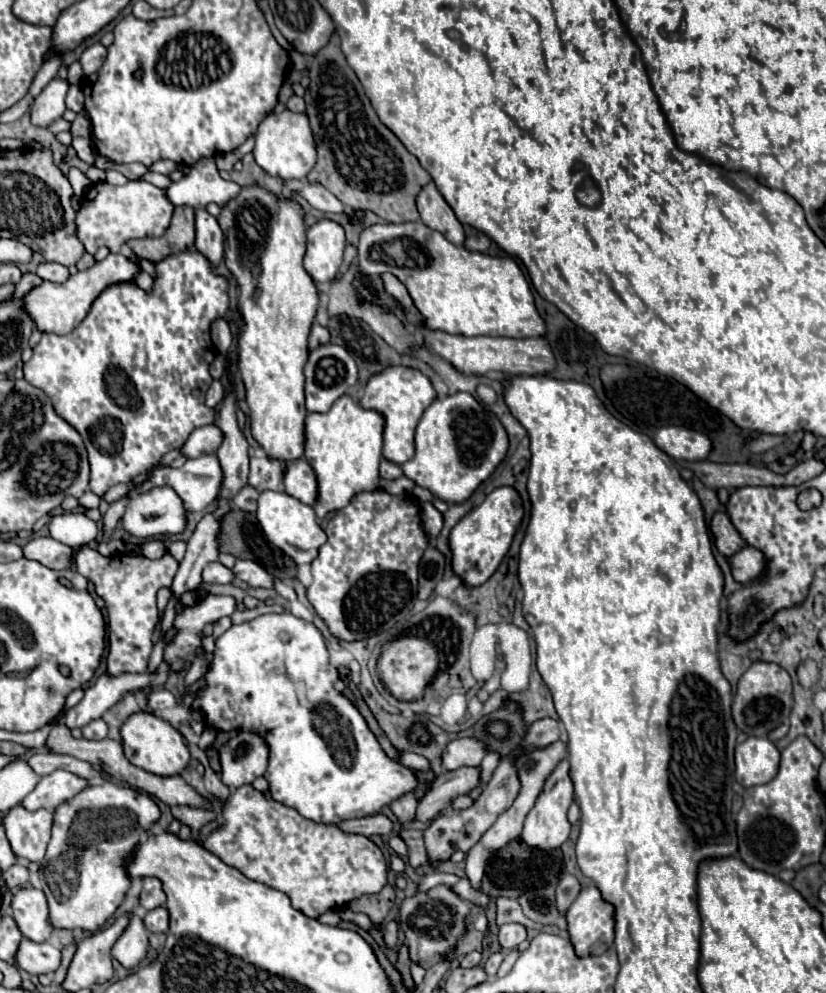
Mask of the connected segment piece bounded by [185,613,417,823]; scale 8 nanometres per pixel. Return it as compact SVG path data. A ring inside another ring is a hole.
M265 613L251 621L231 625L215 641L211 667L205 677L185 687L185 693L193 697L191 709L199 709L207 725L219 731L255 731L267 739L267 781L275 801L297 809L305 819L315 823L341 823L379 813L383 805L413 791L417 779L411 769L383 753L363 715L341 691L335 689L335 681L339 681L339 671L331 665L323 635L311 621L299 619L291 613ZM315 729L335 729L335 757L329 747L327 731L321 733Z

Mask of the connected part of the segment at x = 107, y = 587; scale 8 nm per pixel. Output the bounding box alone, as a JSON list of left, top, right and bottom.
[75,545,179,675]

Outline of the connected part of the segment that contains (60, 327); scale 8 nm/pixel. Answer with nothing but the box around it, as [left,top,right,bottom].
[25,253,141,335]

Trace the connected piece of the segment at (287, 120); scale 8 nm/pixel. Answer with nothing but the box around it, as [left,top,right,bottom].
[253,109,315,179]

